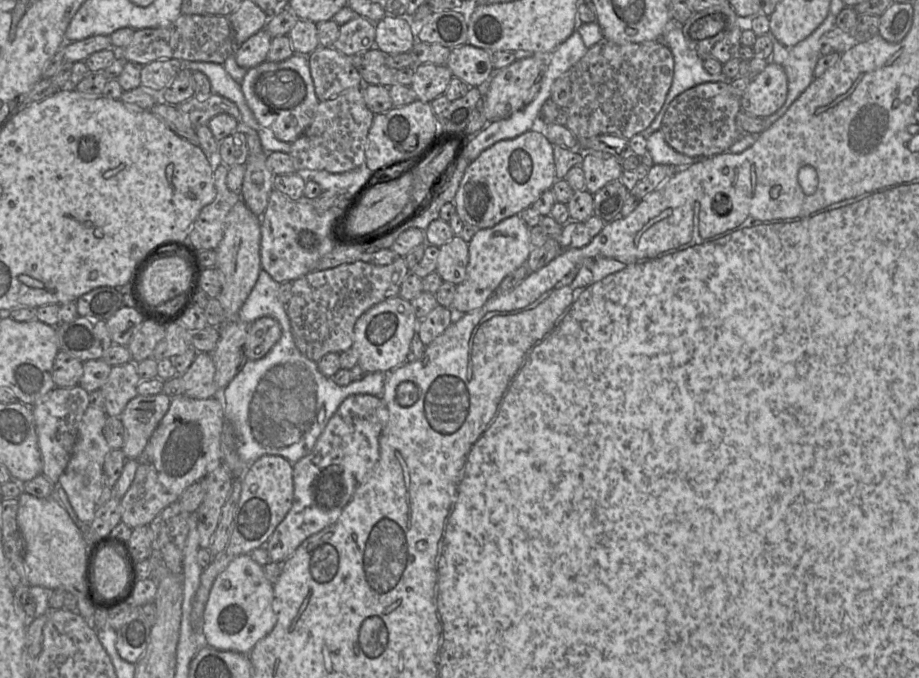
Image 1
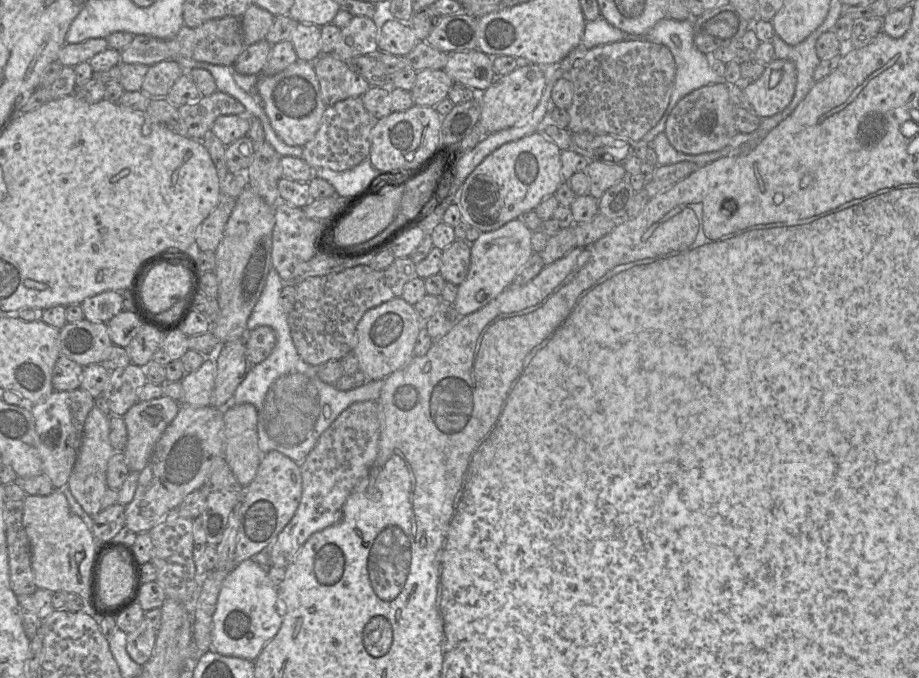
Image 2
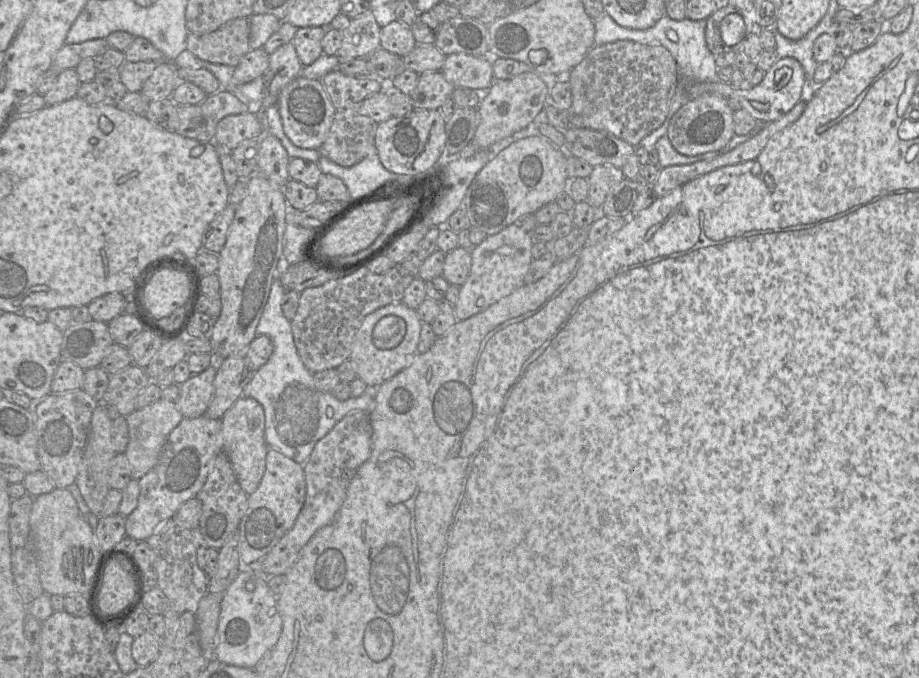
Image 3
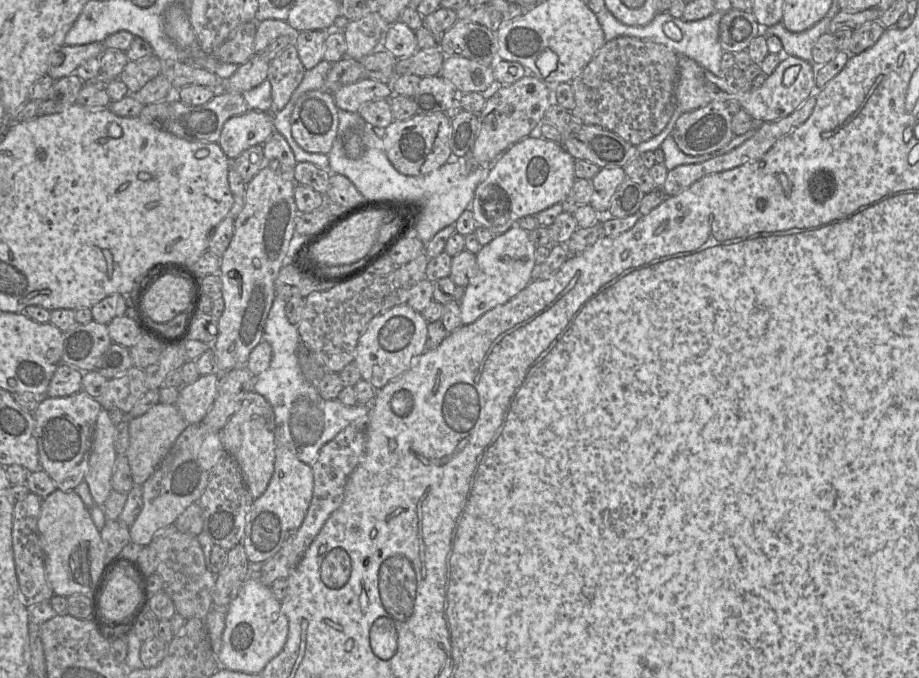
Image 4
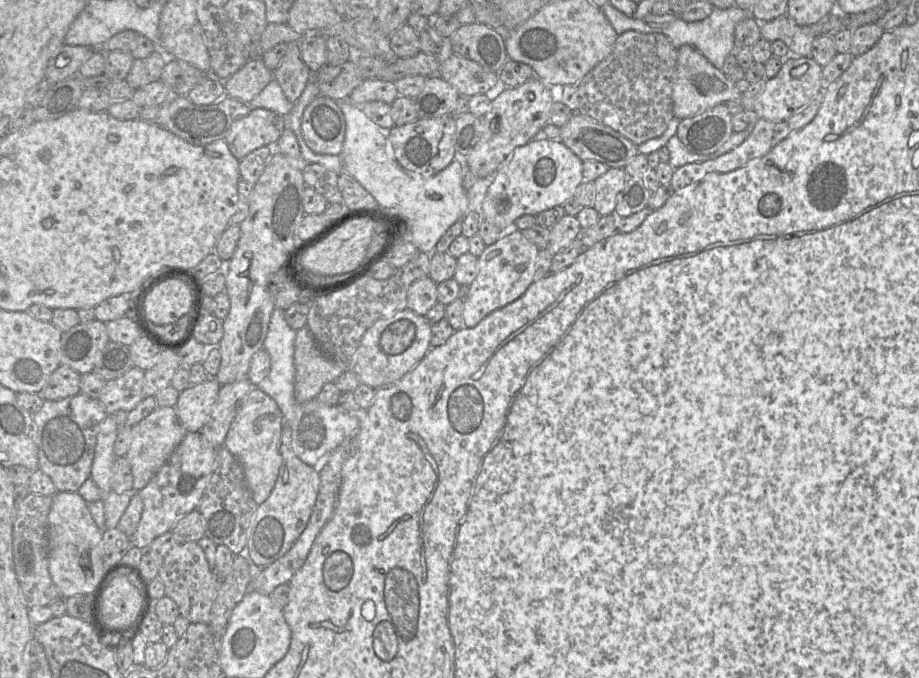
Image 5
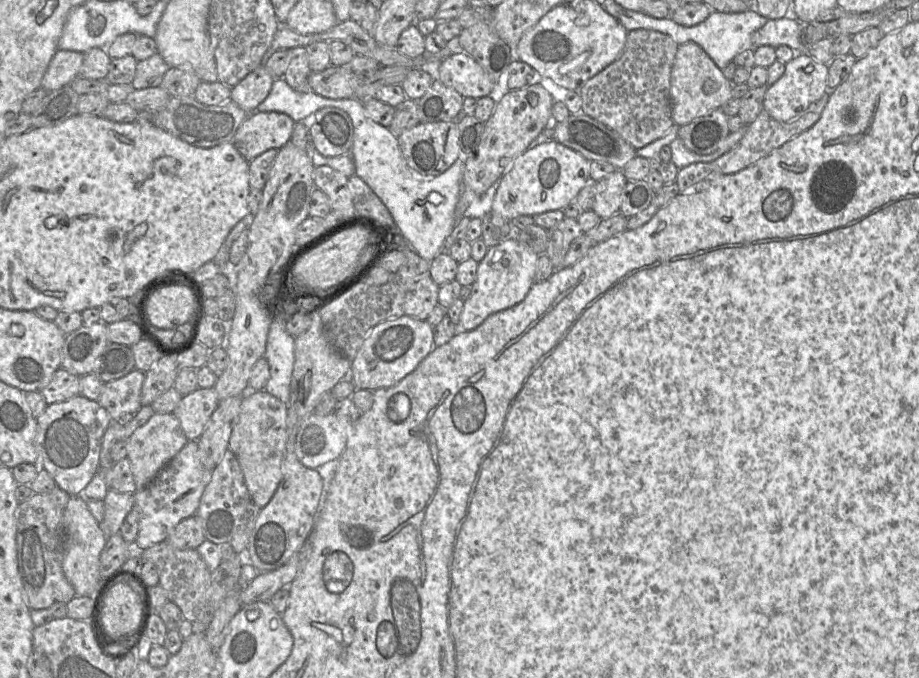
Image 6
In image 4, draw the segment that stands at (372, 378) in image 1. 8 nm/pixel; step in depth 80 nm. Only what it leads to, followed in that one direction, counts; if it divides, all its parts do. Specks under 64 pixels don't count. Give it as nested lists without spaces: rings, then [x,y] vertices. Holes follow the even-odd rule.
[[[276,296],[268,314],[263,340],[272,347],[272,359],[268,369],[255,378],[252,390],[262,395],[273,407],[276,446],[282,443],[300,461],[312,466],[320,449],[347,426],[365,423],[366,431],[370,405],[347,406],[338,399],[325,400],[320,396],[317,384],[305,379],[299,360],[300,337],[297,325],[290,323],[286,317],[286,301]]]

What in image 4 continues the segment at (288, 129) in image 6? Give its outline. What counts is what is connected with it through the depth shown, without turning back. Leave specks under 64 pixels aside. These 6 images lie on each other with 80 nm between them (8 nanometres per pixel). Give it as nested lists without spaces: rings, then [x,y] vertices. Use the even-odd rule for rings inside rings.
[[[249,110],[224,123],[218,144],[225,155],[234,160],[248,148],[263,145],[274,132],[273,114]]]

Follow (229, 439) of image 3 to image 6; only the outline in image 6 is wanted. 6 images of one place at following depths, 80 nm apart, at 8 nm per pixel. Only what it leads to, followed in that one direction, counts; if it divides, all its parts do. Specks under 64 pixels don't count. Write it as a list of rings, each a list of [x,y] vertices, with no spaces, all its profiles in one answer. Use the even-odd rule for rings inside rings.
[[[265,390],[248,391],[229,440],[229,449],[241,466],[249,494],[260,509],[268,504],[282,479],[287,442],[288,406]]]

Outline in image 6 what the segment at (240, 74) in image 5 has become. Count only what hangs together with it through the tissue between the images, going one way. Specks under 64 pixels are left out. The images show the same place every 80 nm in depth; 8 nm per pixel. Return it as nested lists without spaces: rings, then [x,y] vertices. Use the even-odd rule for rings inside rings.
[[[260,65],[231,87],[230,100],[243,110],[253,112],[269,95],[274,79],[265,66]]]

